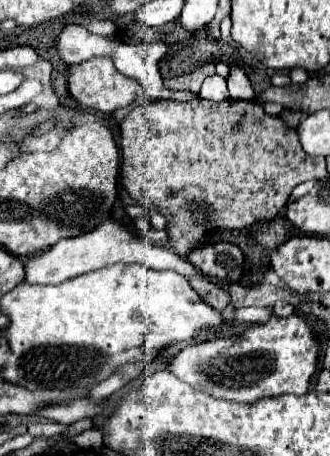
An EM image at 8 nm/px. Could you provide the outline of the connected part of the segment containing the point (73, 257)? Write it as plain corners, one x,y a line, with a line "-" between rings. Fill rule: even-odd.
107,219
99,229
95,229
93,233
83,233
79,237
71,237
71,239
63,239
57,245
53,245
49,251
29,257
25,261
25,281
27,283
63,283
67,279
73,279
77,275
95,271
95,269
103,269
111,263
143,263
155,269
171,269
175,273
185,275
187,279
191,277
207,277
203,275
203,271
199,271
193,263
181,259
177,253
167,251
167,249
159,249
155,245
151,245
149,241
141,241
135,239
123,225

